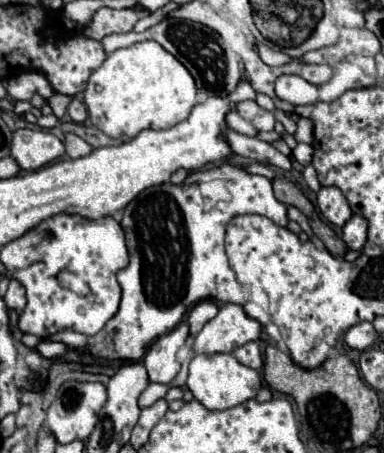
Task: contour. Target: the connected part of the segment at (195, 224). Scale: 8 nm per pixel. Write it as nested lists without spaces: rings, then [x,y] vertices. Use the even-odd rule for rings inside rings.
[[[228,163],[212,171],[192,173],[182,185],[164,183],[146,189],[126,205],[122,217],[130,263],[118,273],[118,283],[122,287],[120,311],[94,337],[86,337],[76,331],[60,331],[44,337],[44,341],[60,341],[68,349],[106,361],[140,361],[156,337],[170,333],[182,321],[184,313],[188,313],[188,305],[196,305],[202,299],[238,305],[248,303],[250,291],[238,283],[224,253],[228,221],[246,213],[270,217],[282,227],[288,225],[286,205],[274,199],[270,179],[248,175],[240,167]],[[212,179],[226,181],[232,201],[218,203],[214,209],[204,213],[196,185]]]

